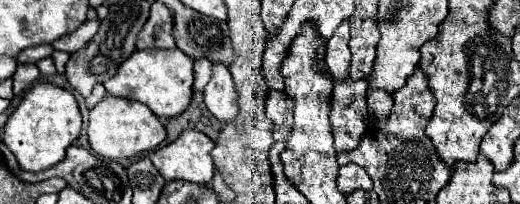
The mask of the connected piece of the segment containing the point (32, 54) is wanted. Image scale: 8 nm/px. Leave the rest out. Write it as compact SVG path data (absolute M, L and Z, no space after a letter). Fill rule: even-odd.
M37 45L37 47L29 47L25 49L23 53L19 53L17 61L19 63L37 63L39 59L45 59L45 57L51 57L53 53L53 45Z

